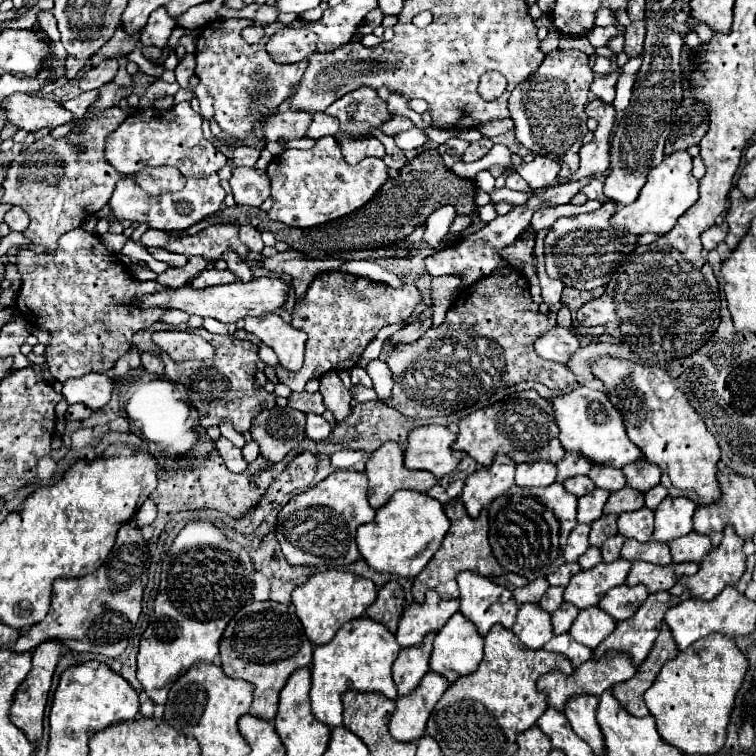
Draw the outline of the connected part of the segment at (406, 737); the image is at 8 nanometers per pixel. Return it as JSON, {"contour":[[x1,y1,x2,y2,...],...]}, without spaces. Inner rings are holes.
{"contour":[[429,670,413,692,395,700,397,706,389,720,391,736,399,742,417,742,425,734,425,724,433,706,447,688,449,682]]}

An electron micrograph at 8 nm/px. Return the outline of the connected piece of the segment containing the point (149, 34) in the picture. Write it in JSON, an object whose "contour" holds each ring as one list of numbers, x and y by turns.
{"contour":[[157,8,157,12,153,12,149,16,149,22,145,26,145,30,141,32,141,44,145,48,159,48,163,50,167,46,167,40,171,36,175,28,175,18,171,18,165,8]]}

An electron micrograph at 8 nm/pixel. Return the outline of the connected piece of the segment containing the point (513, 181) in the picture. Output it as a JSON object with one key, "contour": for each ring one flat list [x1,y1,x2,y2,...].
{"contour":[[513,172,513,174,507,176,505,187,509,188,509,190,520,190,521,192,527,192,527,190,529,190,527,182,525,182,517,172]]}

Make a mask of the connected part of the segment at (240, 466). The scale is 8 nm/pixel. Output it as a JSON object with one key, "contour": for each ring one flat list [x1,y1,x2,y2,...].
{"contour":[[221,436,221,438,215,442,215,448,219,450,221,458,225,460,225,464,227,464,227,468,229,468,231,472,243,472,243,470,247,468,247,462,245,462,243,456,241,456,241,448,233,446,227,438]]}

